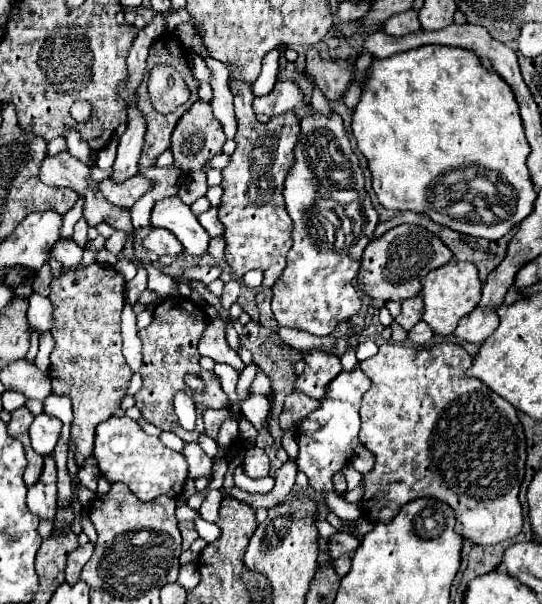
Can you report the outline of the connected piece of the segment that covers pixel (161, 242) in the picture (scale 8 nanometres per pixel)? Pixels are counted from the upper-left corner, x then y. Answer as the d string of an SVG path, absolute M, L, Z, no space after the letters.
M152 228L152 232L142 240L142 246L144 250L154 252L158 256L178 254L182 250L182 244L174 238L174 234L164 228Z

